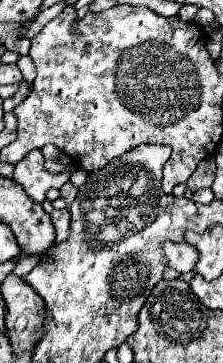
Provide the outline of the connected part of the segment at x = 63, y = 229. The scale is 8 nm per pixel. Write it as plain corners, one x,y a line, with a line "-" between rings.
61,209
61,211
53,211
51,213
51,221
55,227
55,245
61,245
67,237
69,237
69,211

